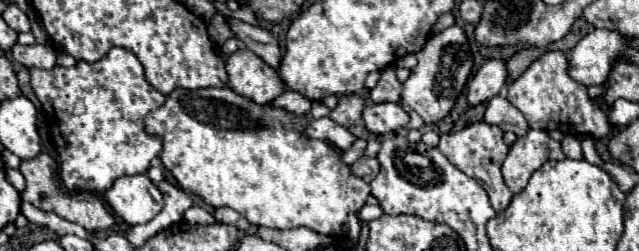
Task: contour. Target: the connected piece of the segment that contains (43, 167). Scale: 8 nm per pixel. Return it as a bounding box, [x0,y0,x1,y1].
[19,153,113,231]

